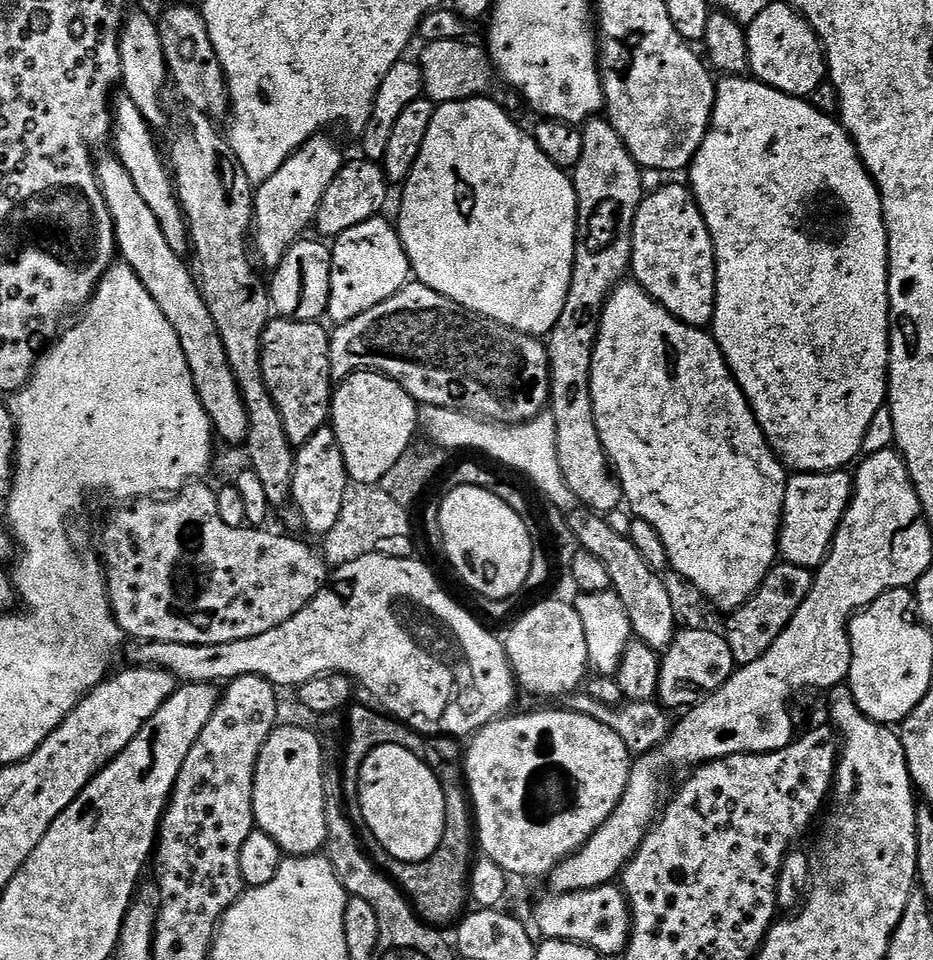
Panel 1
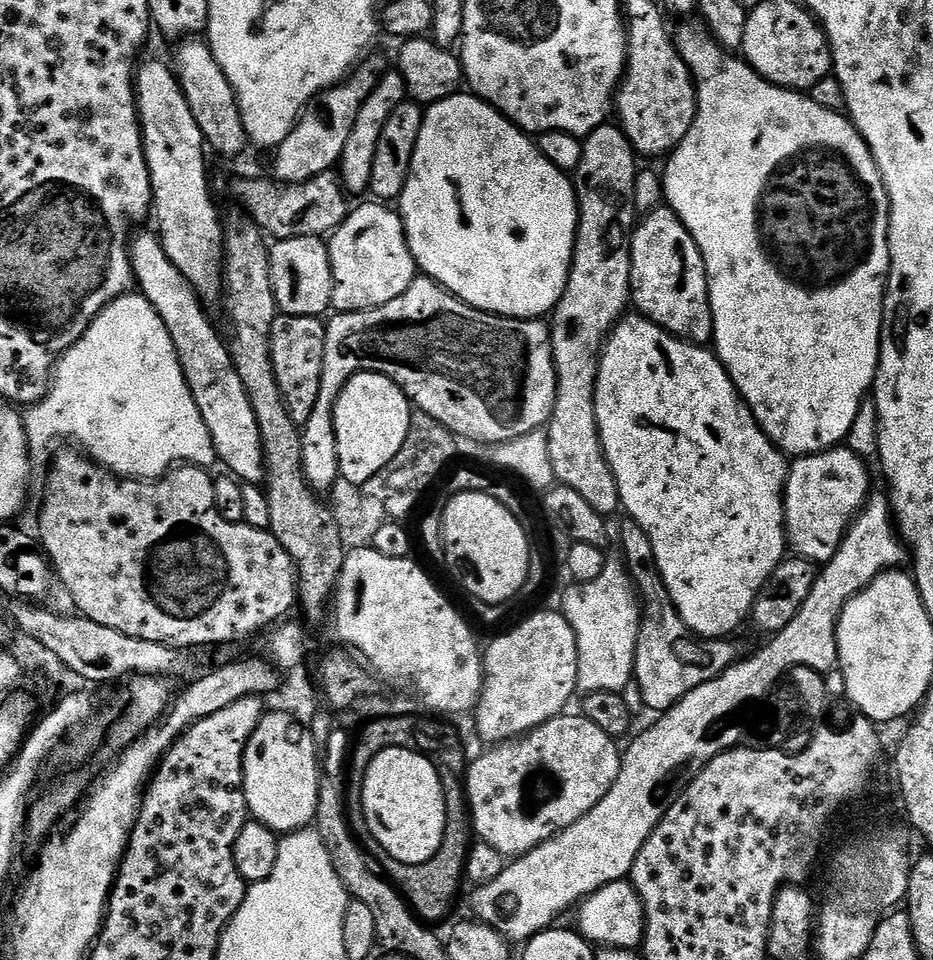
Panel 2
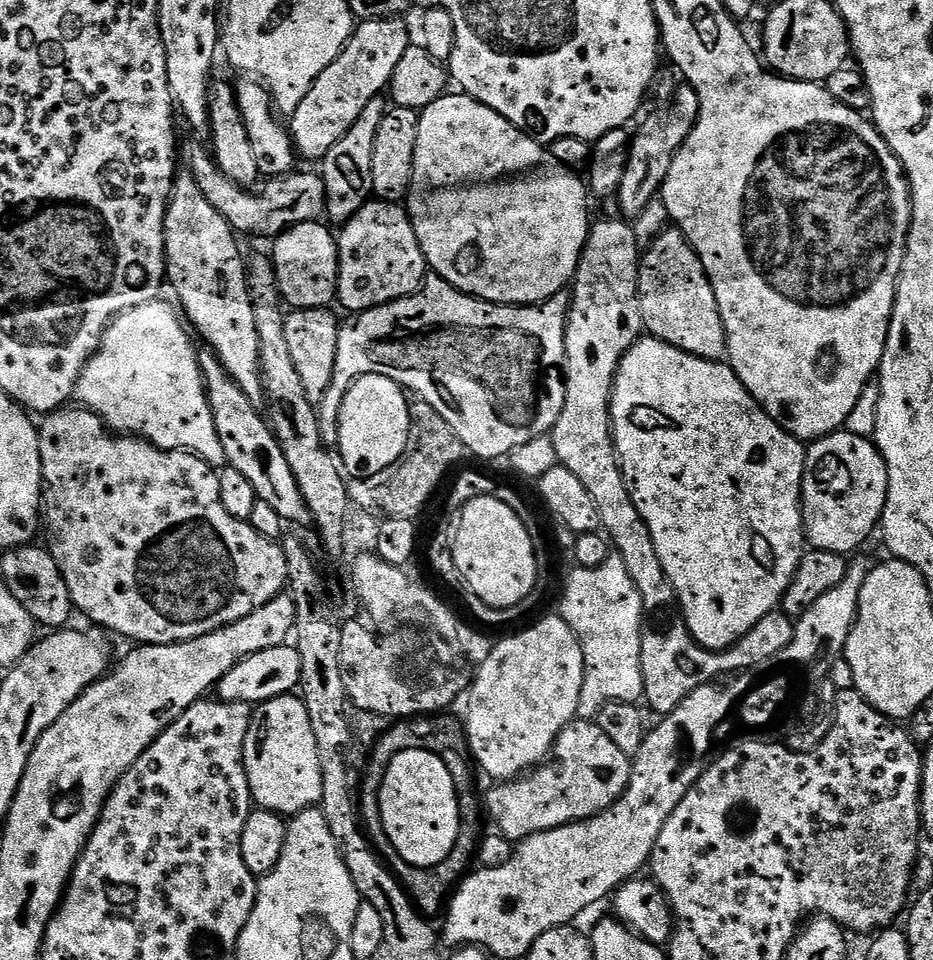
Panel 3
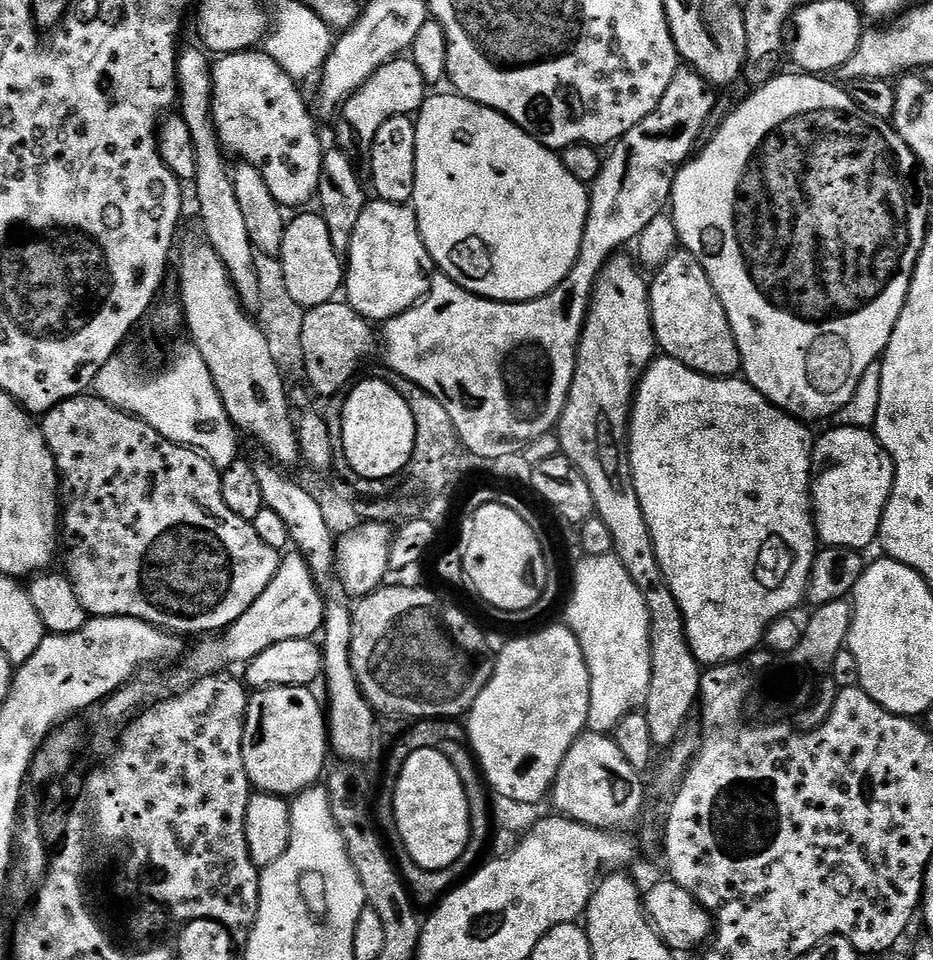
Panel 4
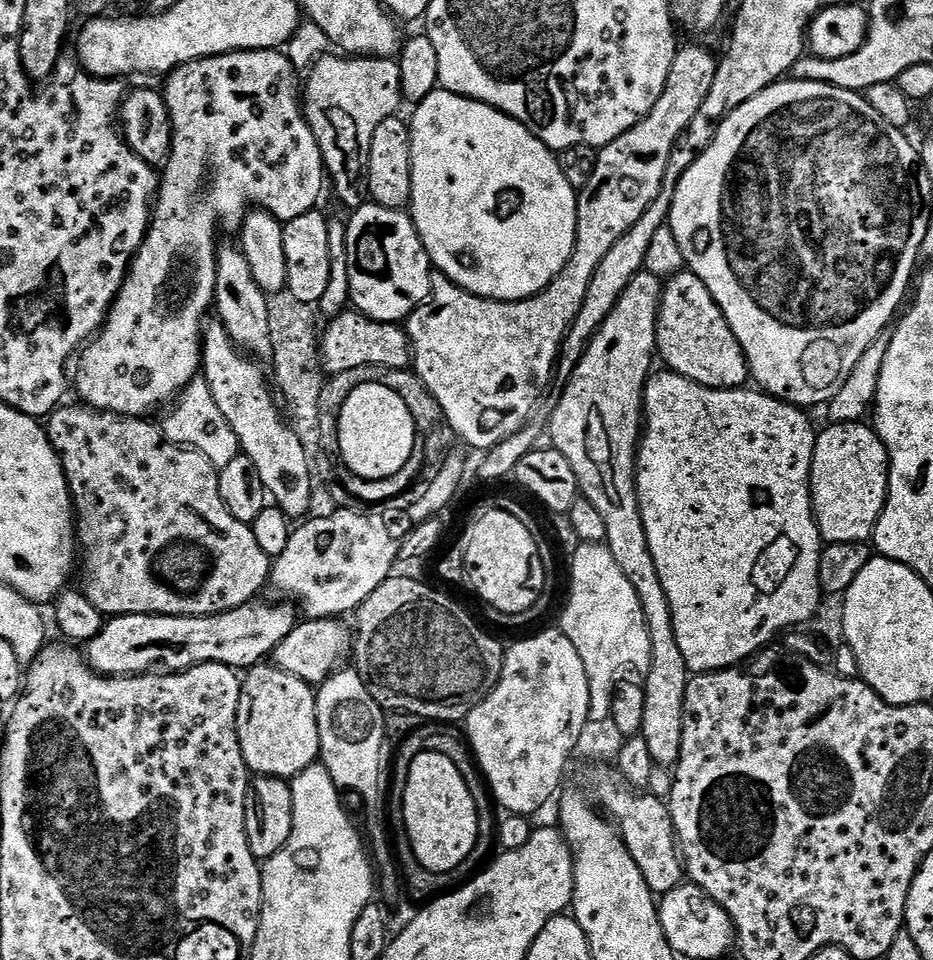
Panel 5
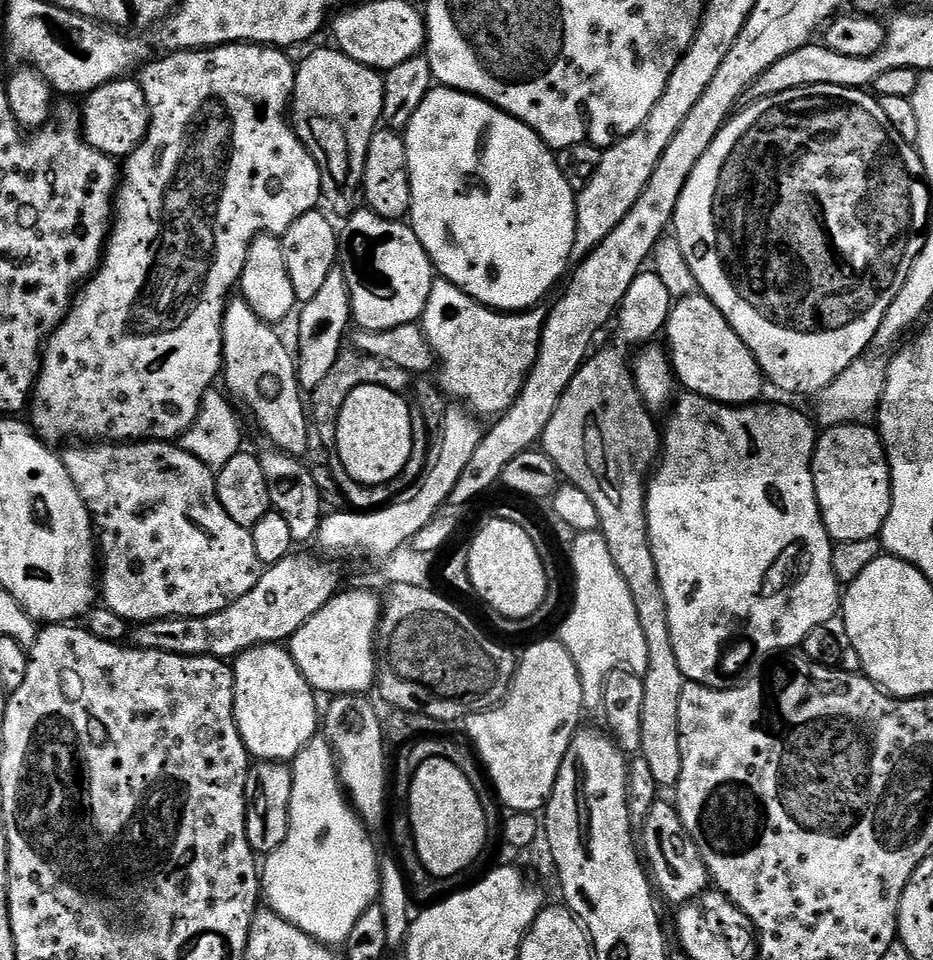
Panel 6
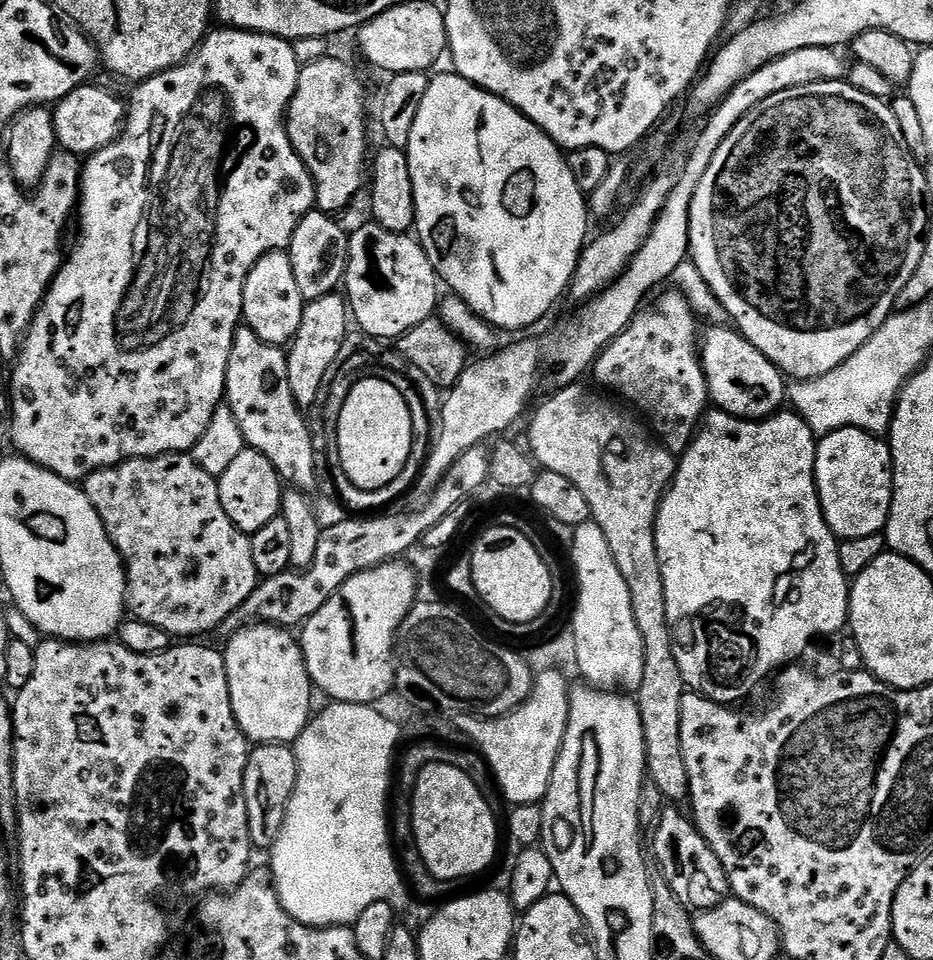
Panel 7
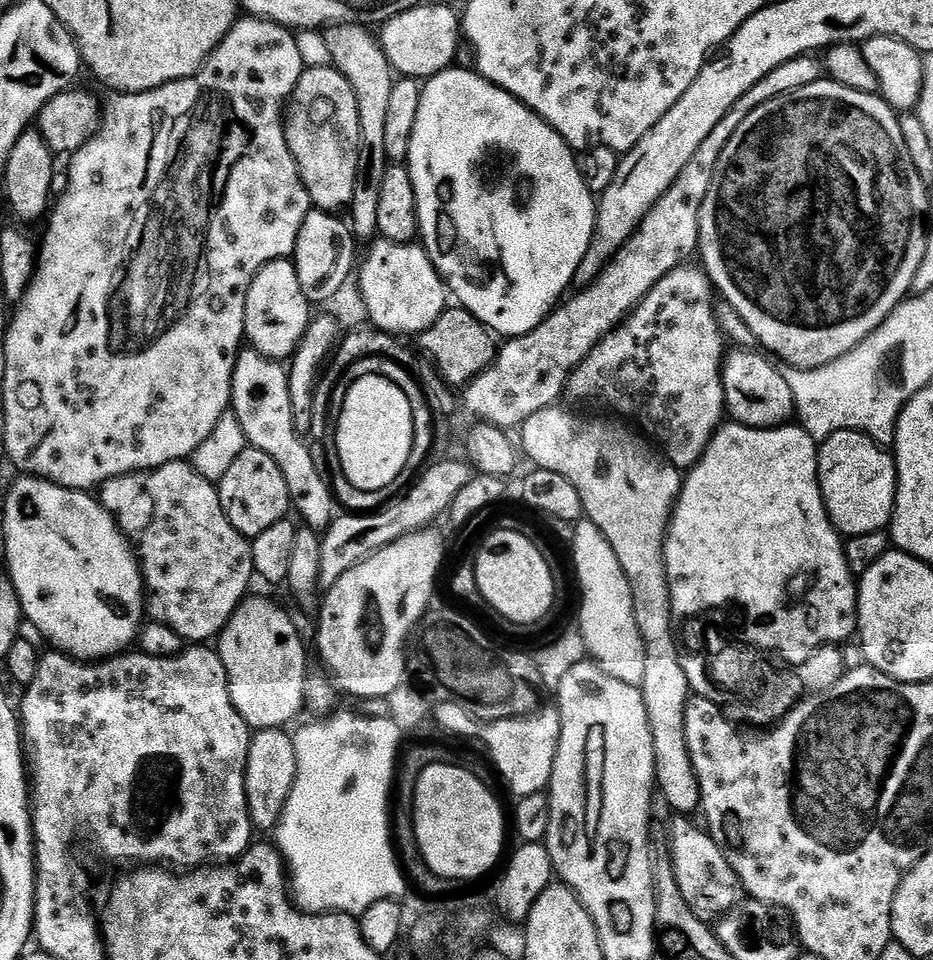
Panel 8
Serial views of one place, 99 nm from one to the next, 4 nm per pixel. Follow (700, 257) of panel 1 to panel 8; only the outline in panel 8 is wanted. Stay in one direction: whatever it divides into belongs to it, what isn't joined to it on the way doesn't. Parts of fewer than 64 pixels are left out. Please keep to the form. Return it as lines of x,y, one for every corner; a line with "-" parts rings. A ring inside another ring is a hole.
756,350
727,353
723,370
726,412
735,423
745,424
747,428
779,428
793,419
794,394
790,394
790,386
786,386
786,378
782,378
779,367
767,355
759,354
764,355

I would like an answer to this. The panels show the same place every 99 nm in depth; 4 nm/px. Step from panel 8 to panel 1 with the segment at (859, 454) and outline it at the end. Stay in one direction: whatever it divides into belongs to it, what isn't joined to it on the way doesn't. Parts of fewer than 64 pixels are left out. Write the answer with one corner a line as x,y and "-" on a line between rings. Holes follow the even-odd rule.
844,470
789,475
778,541
778,552
783,563
809,570
819,568
820,563
828,557
838,526
846,514
848,503
852,501
853,483
853,477

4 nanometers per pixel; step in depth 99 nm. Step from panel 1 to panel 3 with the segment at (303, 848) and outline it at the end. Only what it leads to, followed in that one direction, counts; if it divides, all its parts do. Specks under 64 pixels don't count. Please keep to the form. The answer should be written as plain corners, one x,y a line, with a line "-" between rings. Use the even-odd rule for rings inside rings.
299,695
279,696
255,705
251,709
250,726
246,730
244,743
244,769
252,799
263,811
279,812
291,818
303,808
319,805
322,798
323,770
319,764
318,746
315,745
314,731
311,729
310,714

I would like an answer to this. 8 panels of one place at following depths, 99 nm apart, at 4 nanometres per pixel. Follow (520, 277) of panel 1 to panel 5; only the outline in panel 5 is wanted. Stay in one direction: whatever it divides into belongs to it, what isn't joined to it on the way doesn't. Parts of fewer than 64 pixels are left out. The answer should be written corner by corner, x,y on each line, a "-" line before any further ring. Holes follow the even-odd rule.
437,90
415,105
416,113
410,116
412,129
412,202
410,215
418,234
424,243
424,249
433,265
443,272
460,288
470,294
481,296
487,300
525,300
537,296
550,282
554,282
556,275
566,266
570,254
574,250
576,241
576,202
577,189
566,182
566,174
562,174
557,153
547,148
534,133
526,126
522,126
513,116
499,112
481,100
471,100
453,92

